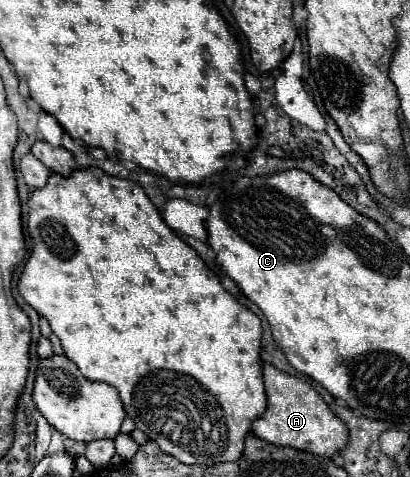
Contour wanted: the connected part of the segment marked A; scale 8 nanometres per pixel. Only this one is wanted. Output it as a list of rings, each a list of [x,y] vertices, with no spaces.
[[[263,363],[263,381],[267,407],[265,413],[251,423],[251,431],[257,437],[273,445],[289,445],[325,457],[335,455],[341,449],[341,445],[345,445],[345,423],[333,415],[333,411],[327,407],[321,395],[307,381],[287,375],[269,363]]]

